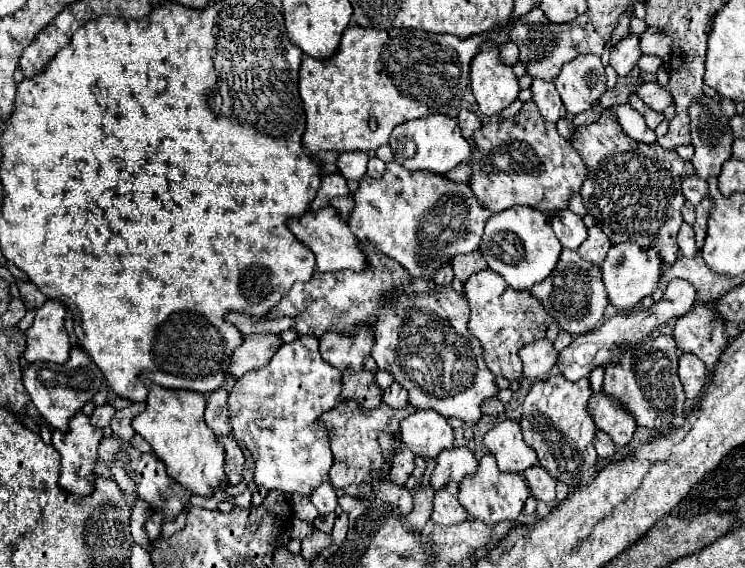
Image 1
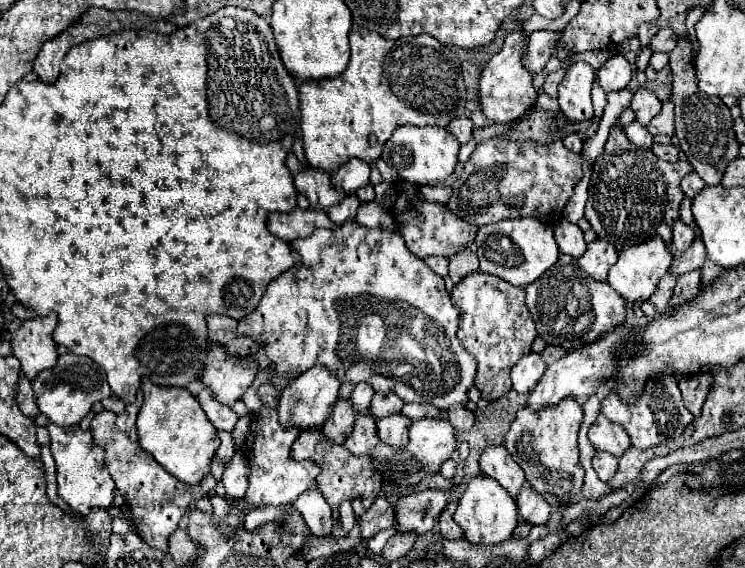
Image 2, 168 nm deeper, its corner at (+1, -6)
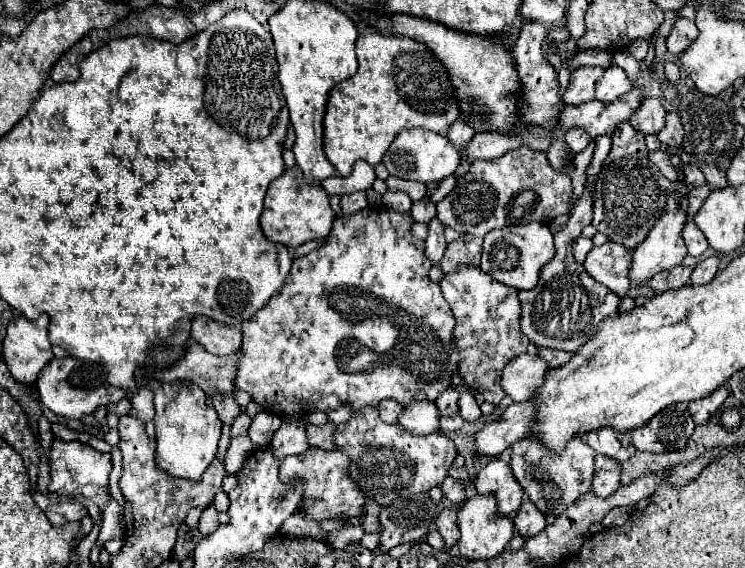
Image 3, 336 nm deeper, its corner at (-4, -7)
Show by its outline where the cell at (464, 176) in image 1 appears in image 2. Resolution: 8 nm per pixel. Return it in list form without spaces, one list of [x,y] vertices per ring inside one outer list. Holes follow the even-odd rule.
[[[420,186],[420,196],[426,202],[446,204],[450,200],[450,188],[446,188],[446,186]]]

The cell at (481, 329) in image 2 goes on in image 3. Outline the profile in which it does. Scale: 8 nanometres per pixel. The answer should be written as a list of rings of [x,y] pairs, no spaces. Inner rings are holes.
[[[465,267],[465,269],[457,269],[457,273],[445,275],[445,279],[441,281],[441,291],[445,301],[451,305],[453,317],[457,321],[455,345],[461,355],[459,375],[465,379],[467,385],[473,385],[475,389],[479,389],[485,401],[499,405],[499,401],[505,397],[505,391],[501,387],[503,369],[511,359],[515,359],[521,353],[527,353],[527,345],[529,345],[529,337],[521,331],[521,303],[517,299],[517,289],[509,289],[507,285],[493,281],[493,277],[489,277],[479,267]]]

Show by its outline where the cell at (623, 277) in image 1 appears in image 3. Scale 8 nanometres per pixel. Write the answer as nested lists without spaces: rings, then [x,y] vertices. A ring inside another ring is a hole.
[[[669,195],[667,199],[667,211],[663,213],[663,217],[657,221],[657,225],[651,229],[651,233],[647,235],[647,239],[633,251],[633,259],[631,259],[631,269],[629,269],[629,281],[633,285],[641,285],[645,281],[649,281],[653,275],[673,269],[675,265],[681,265],[683,257],[687,255],[683,237],[681,237],[681,229],[687,221],[685,215],[685,201],[679,201],[677,195]]]

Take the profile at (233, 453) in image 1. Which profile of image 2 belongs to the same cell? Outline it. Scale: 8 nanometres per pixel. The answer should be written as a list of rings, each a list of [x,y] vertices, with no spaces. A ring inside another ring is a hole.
[[[218,432],[218,438],[220,438],[220,446],[218,446],[218,450],[216,450],[216,458],[228,464],[230,458],[234,456],[234,440],[232,440],[232,434],[228,434],[228,432]]]

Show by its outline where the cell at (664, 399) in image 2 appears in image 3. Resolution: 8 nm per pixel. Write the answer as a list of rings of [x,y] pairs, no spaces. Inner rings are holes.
[[[675,403],[659,411],[649,423],[639,429],[631,429],[619,435],[623,445],[633,443],[639,451],[649,453],[663,453],[669,449],[685,447],[687,439],[691,437],[695,423],[685,403]]]

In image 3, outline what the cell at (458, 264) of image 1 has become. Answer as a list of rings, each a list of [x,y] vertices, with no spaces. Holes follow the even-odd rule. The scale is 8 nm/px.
[[[463,235],[461,239],[457,239],[457,241],[453,241],[453,243],[447,245],[445,257],[439,263],[439,267],[445,269],[445,273],[455,273],[459,267],[465,267],[465,265],[479,267],[479,261],[481,261],[481,243],[483,243],[481,237]]]

